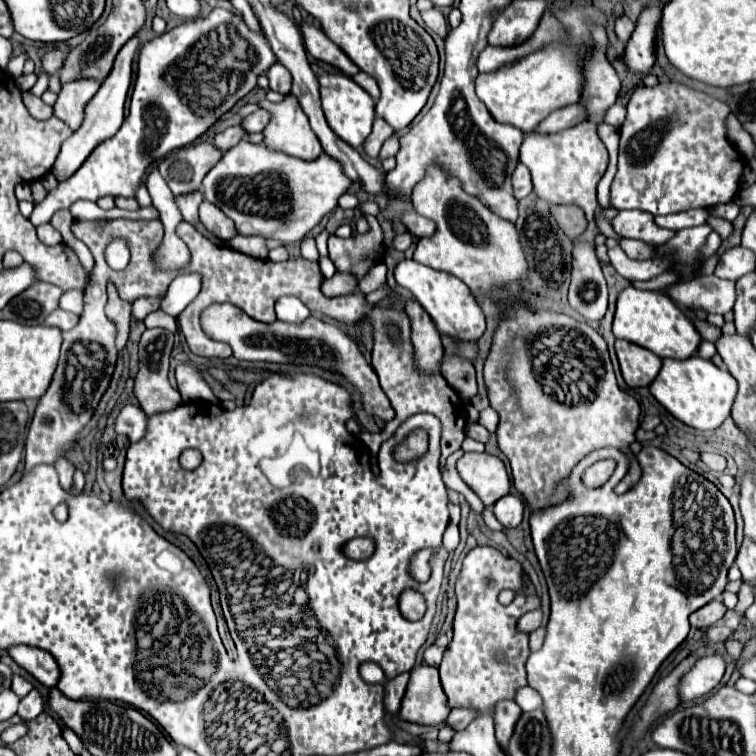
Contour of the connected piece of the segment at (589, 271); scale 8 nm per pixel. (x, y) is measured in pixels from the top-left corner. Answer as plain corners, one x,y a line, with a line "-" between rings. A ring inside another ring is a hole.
575,243
569,305
585,321
601,321
607,311
607,285
589,243

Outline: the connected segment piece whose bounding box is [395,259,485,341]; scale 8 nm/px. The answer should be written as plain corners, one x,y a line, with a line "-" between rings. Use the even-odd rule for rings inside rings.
403,259
395,267
395,281
413,293
413,297
421,303
421,307
431,315
433,323
441,333
449,333
449,337
461,337
467,341
477,341
485,331
485,317
469,287
447,273
435,271
427,265
421,265
413,259

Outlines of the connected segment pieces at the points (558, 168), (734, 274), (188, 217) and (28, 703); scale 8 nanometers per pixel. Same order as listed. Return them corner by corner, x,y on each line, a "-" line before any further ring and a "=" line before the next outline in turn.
583,121
575,127
563,129
559,133
537,133
531,131
525,135
521,145
519,161
525,163
533,177
535,193
549,203
571,203
585,211
587,219
593,219
597,209
597,183
603,177
609,155
603,141
597,135
597,123
=
733,247
725,251
715,269
717,277
729,281
739,281
743,275
749,275
753,271
755,271
755,257
753,253
749,253
749,249
743,247
=
193,193
193,195
185,195
185,197
175,197
177,199
177,205
179,205
179,209
181,209
181,213
183,213
183,219
187,221
187,223
191,223
191,225
195,225
195,223
199,223
199,215
197,215
197,207
199,207
199,203
203,201
203,193
=
33,689
27,697
21,699
17,715
19,715
23,721
31,721
31,719
35,719
39,713
43,713
43,709
45,709
43,697
41,697
41,693
39,693
37,689

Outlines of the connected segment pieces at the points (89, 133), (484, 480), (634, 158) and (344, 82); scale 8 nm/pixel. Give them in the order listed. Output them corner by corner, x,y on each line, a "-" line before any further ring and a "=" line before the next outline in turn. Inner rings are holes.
139,35
131,37
131,39
123,45
123,49
119,51
119,55
117,55
117,59
115,59
115,65
113,65
111,73
109,73
109,77
101,83
101,89
99,89
97,95
89,101
83,125
73,133
73,137
69,137
69,141
63,143
61,153
59,153
57,161
55,161
53,169
51,169
51,173
57,177
57,181
65,181
67,177
71,177
71,175
85,163
85,159
91,155
91,151
95,149
95,145
99,145
101,141
113,137
113,135
119,131
119,127
121,127
121,123
123,123
125,95
127,95
127,91
129,91
131,75
133,75
133,57
137,55
139,45
141,45
=
465,453
457,461
461,479
477,493
485,507
509,493
509,477
503,461
489,453
=
667,81
655,87
637,87
627,103
627,119
621,125
619,165
611,185
611,203
615,209
639,209
651,215
669,215
695,207
715,207
729,203
741,189
745,159
733,149
727,137
727,117
731,109
727,103
691,89
683,83
=
343,73
323,75
323,77
319,77
319,85
321,85
319,93
321,93
321,103
323,103
323,113
327,117
329,127
347,145
359,149
365,143
365,139
371,135
371,127
375,121
373,97
363,87
359,87
351,77
343,75

